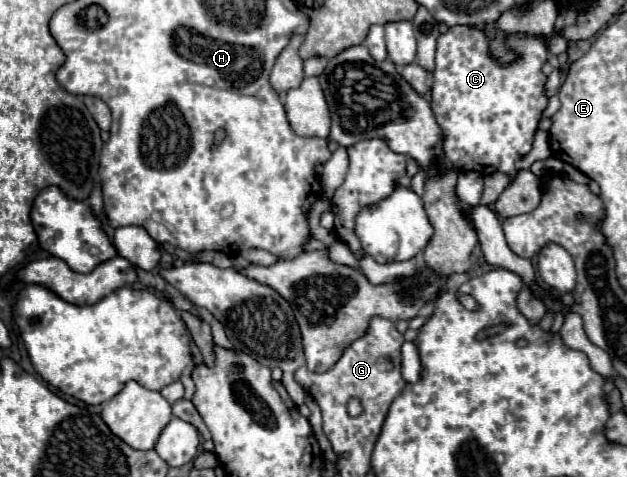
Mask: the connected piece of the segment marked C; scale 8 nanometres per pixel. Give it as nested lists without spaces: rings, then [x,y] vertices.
[[[465,25],[449,27],[449,31],[437,39],[437,67],[433,71],[435,81],[431,89],[433,91],[431,109],[443,133],[441,147],[445,159],[457,171],[477,171],[481,175],[491,175],[495,171],[501,171],[509,177],[515,177],[517,175],[515,161],[531,151],[537,123],[543,115],[543,109],[547,107],[547,97],[545,97],[547,77],[543,75],[541,67],[547,61],[548,50],[539,39],[533,39],[525,33],[505,35],[505,43],[529,43],[529,57],[523,55],[515,63],[501,65],[495,57],[489,55],[489,35],[481,29]]]

